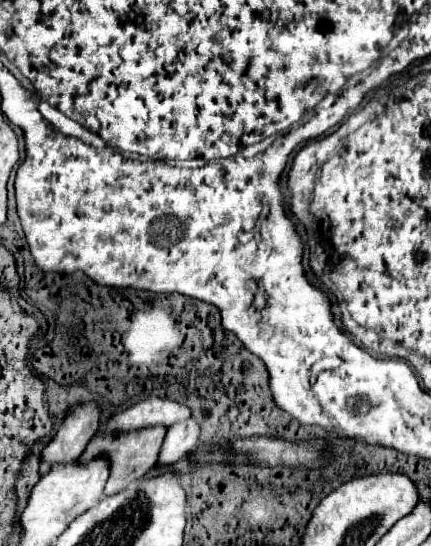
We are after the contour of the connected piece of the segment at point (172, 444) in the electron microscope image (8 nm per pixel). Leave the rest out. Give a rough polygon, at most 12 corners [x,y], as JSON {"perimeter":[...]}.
{"perimeter":[[193,418],[169,428],[155,466],[187,458],[197,444]]}

